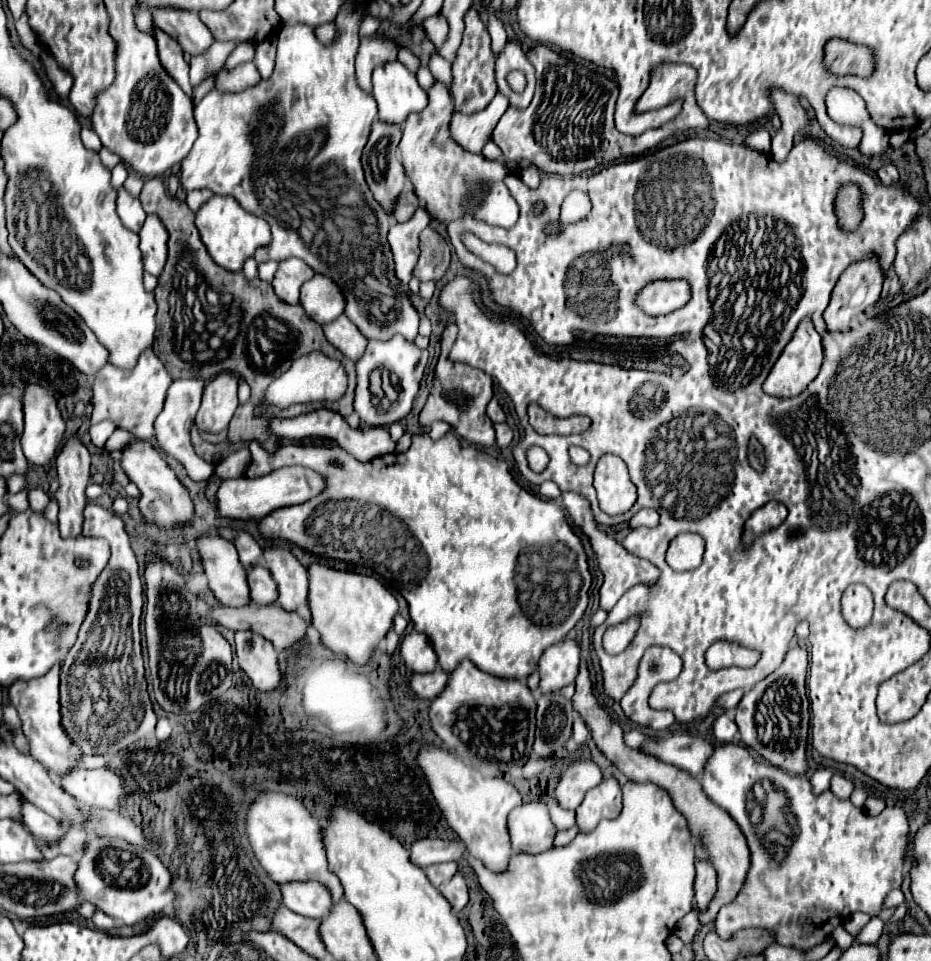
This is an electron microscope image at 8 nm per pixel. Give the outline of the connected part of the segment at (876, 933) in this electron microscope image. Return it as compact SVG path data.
M872 917L870 923L860 931L860 935L858 935L856 941L860 941L860 943L870 943L870 945L876 943L878 937L880 937L880 933L882 933L882 927L884 927L884 921L882 921L880 917Z

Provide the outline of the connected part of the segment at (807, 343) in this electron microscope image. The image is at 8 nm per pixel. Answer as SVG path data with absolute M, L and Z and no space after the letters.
M804 319L804 321L798 325L792 341L784 347L782 355L780 355L778 361L774 363L770 375L766 377L766 381L764 381L764 391L766 391L768 395L776 395L776 397L796 397L796 395L800 395L800 393L808 387L808 383L818 375L820 365L822 365L822 343L820 343L820 335L816 333L814 325L812 325L808 319Z

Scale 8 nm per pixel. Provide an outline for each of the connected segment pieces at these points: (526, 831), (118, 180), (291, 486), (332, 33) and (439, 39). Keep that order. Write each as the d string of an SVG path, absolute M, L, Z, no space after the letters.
M534 801L534 803L524 803L524 805L516 807L510 813L510 817L508 817L508 831L510 831L514 853L536 855L536 853L542 853L542 851L552 847L552 841L554 841L554 835L556 835L558 829L554 829L554 823L550 821L548 807L544 803L540 803L540 801Z
M116 165L116 167L112 169L112 187L114 187L114 189L120 189L120 187L124 185L126 177L128 177L128 169L126 169L124 165Z
M282 467L276 469L268 475L248 479L248 477L238 477L238 479L224 479L216 491L216 509L220 517L226 519L240 519L240 521L258 521L272 513L278 507L286 505L296 505L304 503L312 497L316 497L324 487L324 479L306 467Z
M333 22L326 23L326 25L320 25L316 27L316 35L324 41L324 43L330 43L336 39L336 28Z
M438 13L438 15L434 15L434 17L428 17L428 19L424 21L424 29L426 29L428 39L440 49L440 47L444 45L446 37L448 37L448 21L444 19L444 15Z

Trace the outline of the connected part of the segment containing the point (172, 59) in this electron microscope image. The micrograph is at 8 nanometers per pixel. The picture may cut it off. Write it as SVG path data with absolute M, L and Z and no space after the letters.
M158 27L154 29L154 39L158 45L158 57L162 59L162 65L166 69L166 73L170 73L170 77L182 87L182 91L186 95L192 95L192 85L188 79L188 63L184 61L184 51L178 45L178 41L174 37L170 37L168 33L164 33Z

